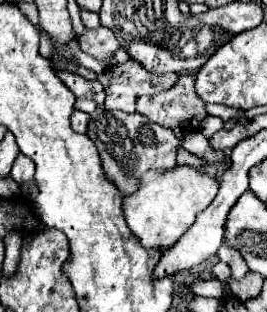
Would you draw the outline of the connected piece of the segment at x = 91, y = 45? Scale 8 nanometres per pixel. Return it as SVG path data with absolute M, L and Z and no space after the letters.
M98 27L98 29L90 29L80 37L80 47L84 53L92 55L94 59L98 59L104 65L110 65L114 61L114 53L122 47L120 41L116 39L114 31L110 31L108 27Z

